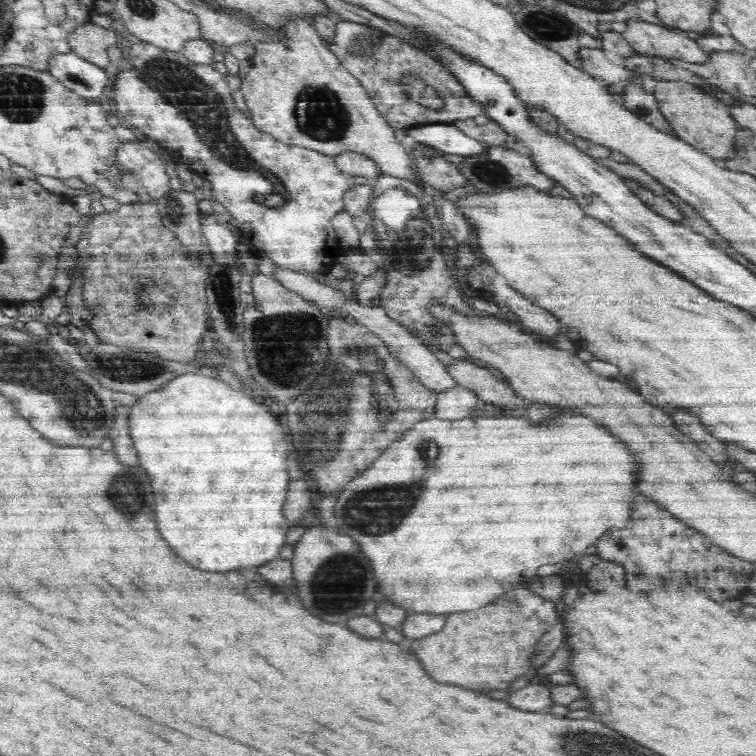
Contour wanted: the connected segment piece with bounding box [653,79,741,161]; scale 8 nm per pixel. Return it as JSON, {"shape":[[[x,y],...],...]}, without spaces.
{"shape":[[[668,79],[656,80],[653,95],[660,112],[676,135],[719,161],[732,154],[732,142],[735,142],[741,129],[729,113],[728,106],[720,99],[711,98],[699,86],[689,82]]]}

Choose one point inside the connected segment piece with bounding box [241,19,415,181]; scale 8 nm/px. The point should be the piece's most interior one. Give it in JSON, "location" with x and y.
{"location":[297,91]}

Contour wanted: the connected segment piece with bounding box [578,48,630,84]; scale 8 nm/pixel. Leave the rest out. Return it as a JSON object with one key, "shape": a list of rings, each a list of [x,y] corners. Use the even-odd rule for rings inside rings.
{"shape":[[[578,48],[578,58],[580,59],[580,68],[587,74],[602,78],[608,84],[628,80],[630,72],[624,67],[616,66],[608,60],[603,49],[597,48]]]}

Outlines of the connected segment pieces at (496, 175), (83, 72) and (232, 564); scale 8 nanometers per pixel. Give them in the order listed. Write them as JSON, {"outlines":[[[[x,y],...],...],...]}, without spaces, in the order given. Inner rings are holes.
{"outlines":[[[[494,147],[484,154],[468,155],[467,159],[459,166],[464,174],[473,182],[478,190],[496,190],[496,188],[516,188],[524,184],[533,184],[540,190],[548,190],[558,182],[555,178],[542,172],[531,156],[520,154],[504,147]]],[[[74,52],[58,54],[51,63],[49,74],[80,98],[105,102],[109,96],[107,68]]],[[[198,371],[184,372],[176,374],[174,378],[166,380],[162,386],[150,392],[144,392],[137,397],[137,401],[130,406],[128,416],[128,430],[134,448],[138,450],[138,458],[142,468],[148,472],[152,480],[152,490],[156,496],[178,496],[178,498],[156,498],[156,522],[158,528],[164,536],[164,540],[170,544],[170,548],[188,560],[190,564],[202,568],[202,570],[236,570],[236,568],[248,568],[248,566],[258,566],[268,560],[272,560],[285,544],[284,536],[291,527],[282,516],[282,502],[286,496],[286,486],[288,486],[288,476],[286,476],[286,442],[282,436],[282,430],[276,422],[276,418],[260,406],[256,400],[248,398],[246,394],[232,390],[232,384],[224,382],[218,376],[202,374]]]]}

